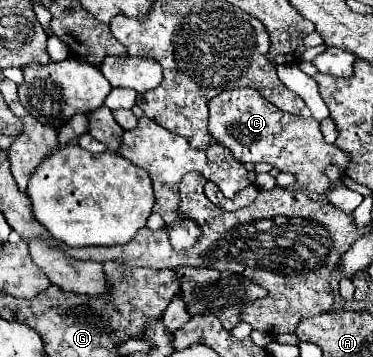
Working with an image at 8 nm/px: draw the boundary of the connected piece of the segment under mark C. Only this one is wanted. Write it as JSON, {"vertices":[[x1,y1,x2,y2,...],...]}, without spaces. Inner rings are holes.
{"vertices":[[233,89,225,91,207,103,209,107,209,125,207,133,225,149,231,151,233,159,239,163,261,163,267,161,281,171,297,173,297,185,301,189,313,193,325,193,331,187,331,181,325,177,323,169,327,165,337,165,341,175,349,165,349,159,343,151,335,145,323,141,319,123,309,117,303,119,301,115,291,115,279,111,275,105,267,103,255,89]]}

